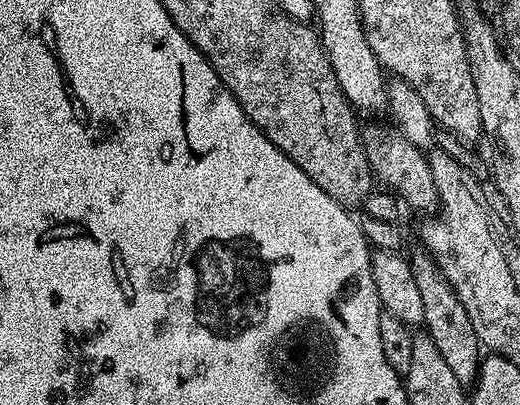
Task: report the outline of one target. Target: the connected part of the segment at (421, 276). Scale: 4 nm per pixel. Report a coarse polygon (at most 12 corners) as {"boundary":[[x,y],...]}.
{"boundary":[[429,253],[409,262],[422,325],[463,387],[478,379],[480,342]]}

